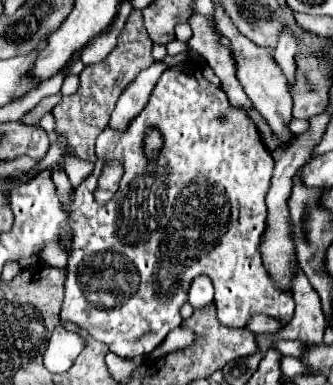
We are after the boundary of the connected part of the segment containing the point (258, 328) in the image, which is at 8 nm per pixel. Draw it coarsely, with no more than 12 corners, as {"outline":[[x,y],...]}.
{"outline":[[252,316],[246,328],[252,334],[278,332],[278,320]]}

